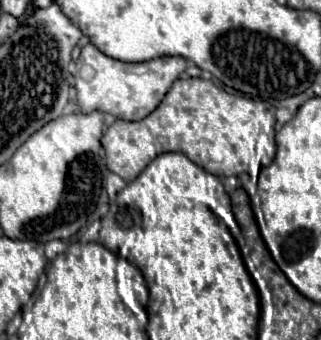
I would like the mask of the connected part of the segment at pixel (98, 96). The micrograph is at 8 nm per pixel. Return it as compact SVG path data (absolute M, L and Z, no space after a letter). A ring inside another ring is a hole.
M84 45L80 51L80 63L90 67L94 73L92 77L76 77L74 89L76 99L82 113L102 111L110 113L116 119L124 121L140 121L148 113L152 113L158 103L164 99L172 83L184 73L186 61L182 57L158 57L146 63L122 63L118 59L112 59L104 53L100 53L94 45Z

